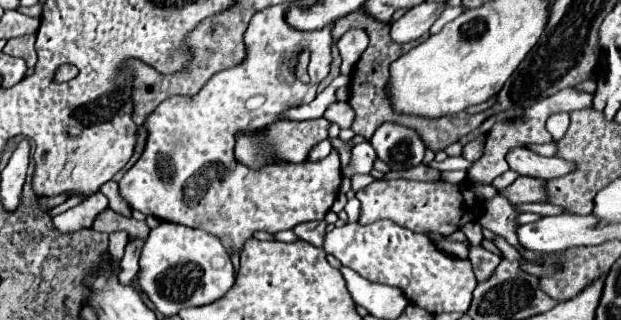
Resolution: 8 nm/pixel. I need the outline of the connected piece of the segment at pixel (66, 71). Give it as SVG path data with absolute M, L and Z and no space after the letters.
M64 64L60 66L56 71L55 80L56 82L59 82L59 83L67 82L73 79L74 77L76 77L78 72L79 71L75 66Z

